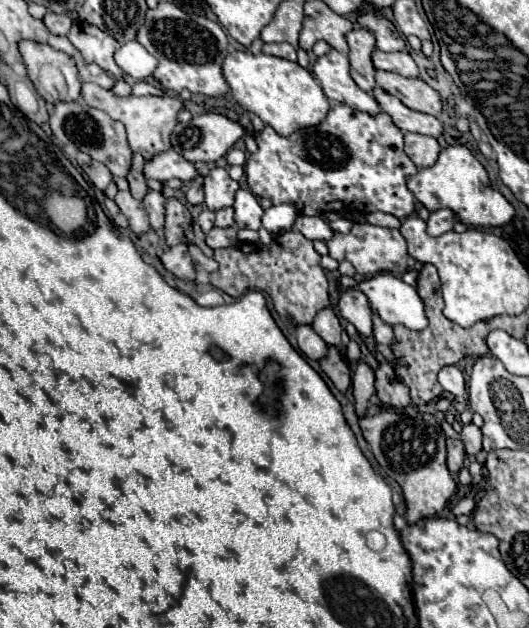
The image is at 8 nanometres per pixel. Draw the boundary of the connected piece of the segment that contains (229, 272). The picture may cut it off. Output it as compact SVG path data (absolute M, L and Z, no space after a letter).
M287 230L273 236L269 246L239 242L231 248L215 250L213 256L219 264L219 270L209 276L211 286L217 290L239 298L247 290L265 290L275 310L289 322L291 328L297 324L313 324L319 310L331 306L329 300L329 284L323 268L319 266L321 256L315 252L313 242L303 238L297 230Z

